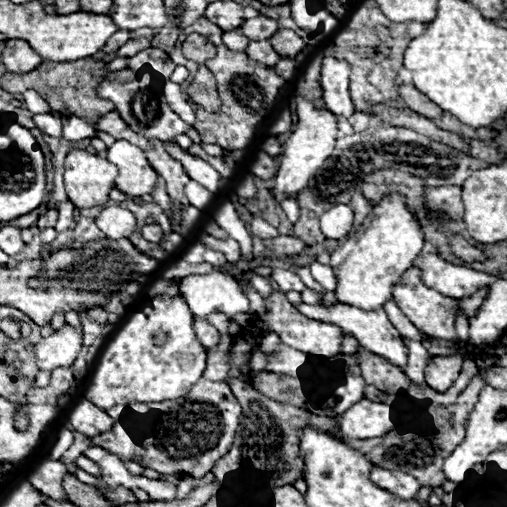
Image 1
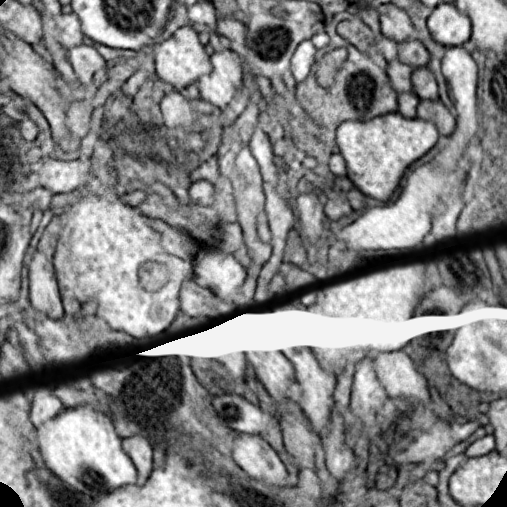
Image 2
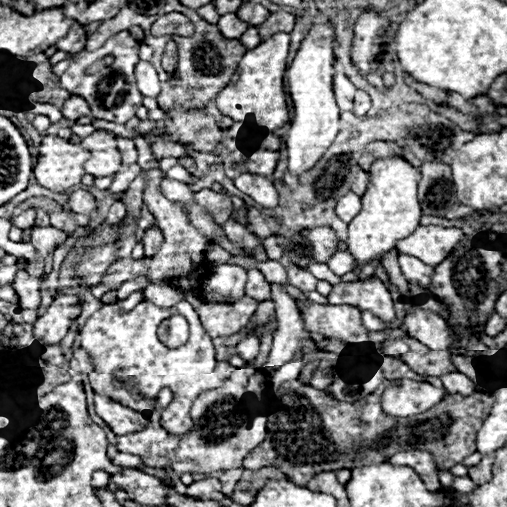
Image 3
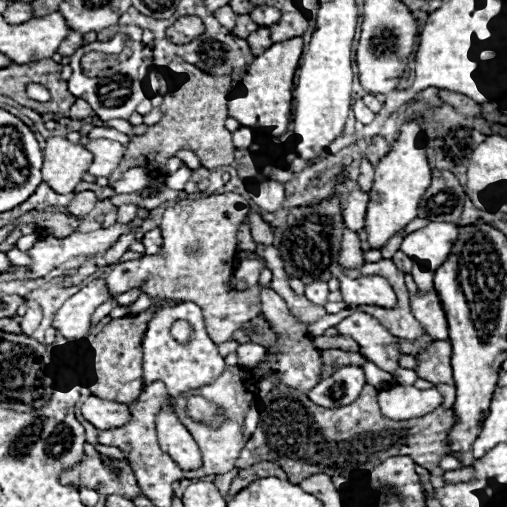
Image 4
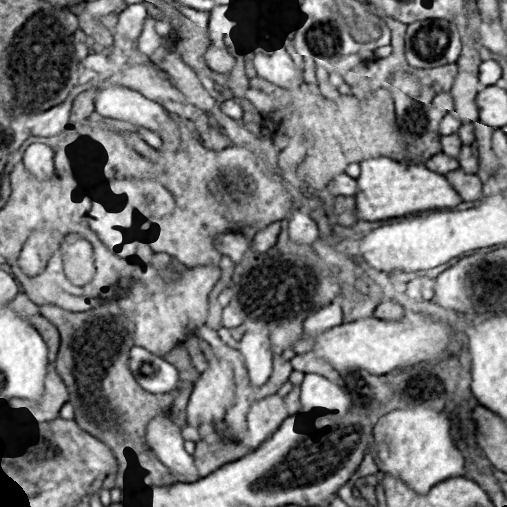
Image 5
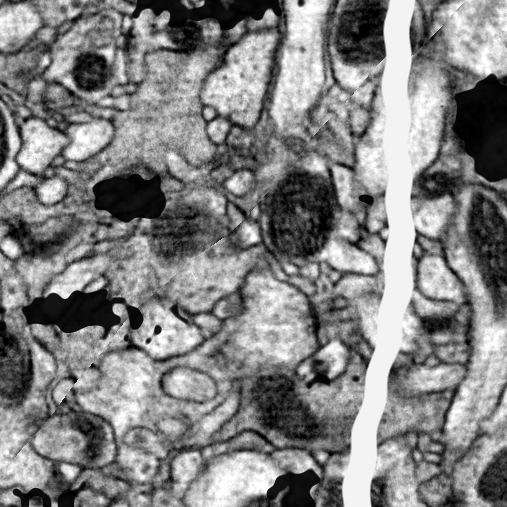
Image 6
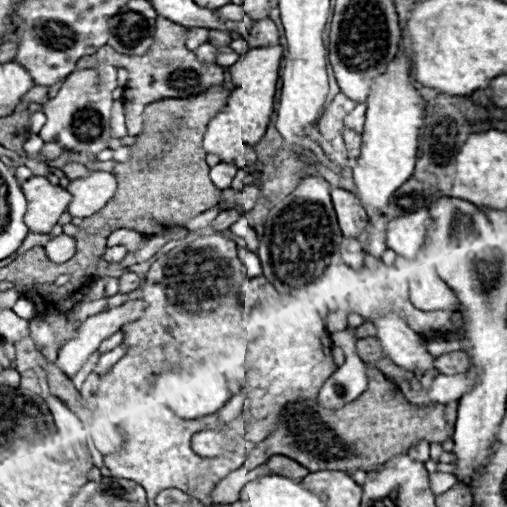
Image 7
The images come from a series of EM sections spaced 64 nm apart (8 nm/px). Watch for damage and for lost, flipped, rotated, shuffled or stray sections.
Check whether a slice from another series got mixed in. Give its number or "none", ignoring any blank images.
none

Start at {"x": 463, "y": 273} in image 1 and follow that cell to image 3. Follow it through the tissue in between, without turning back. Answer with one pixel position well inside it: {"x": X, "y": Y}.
{"x": 430, "y": 245}

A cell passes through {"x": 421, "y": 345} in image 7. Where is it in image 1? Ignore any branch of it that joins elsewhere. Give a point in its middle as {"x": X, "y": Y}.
{"x": 324, "y": 340}

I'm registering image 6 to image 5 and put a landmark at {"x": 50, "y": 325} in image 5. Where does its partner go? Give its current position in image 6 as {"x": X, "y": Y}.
{"x": 241, "y": 436}

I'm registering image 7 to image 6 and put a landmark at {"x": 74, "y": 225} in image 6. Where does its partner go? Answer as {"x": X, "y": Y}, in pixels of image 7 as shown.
{"x": 86, "y": 280}

